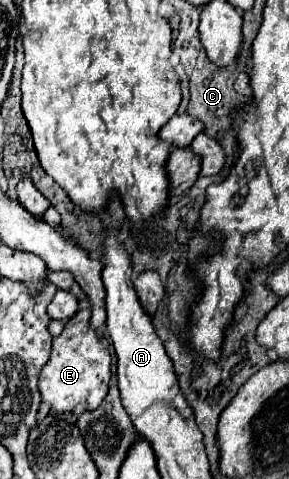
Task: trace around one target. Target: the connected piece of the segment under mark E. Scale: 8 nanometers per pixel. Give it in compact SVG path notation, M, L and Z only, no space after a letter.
M79 310L63 328L59 336L53 338L53 350L49 362L43 366L39 376L41 402L51 408L51 412L73 412L75 406L83 404L85 410L95 410L109 388L109 342L99 338L95 330L89 328L91 310Z

